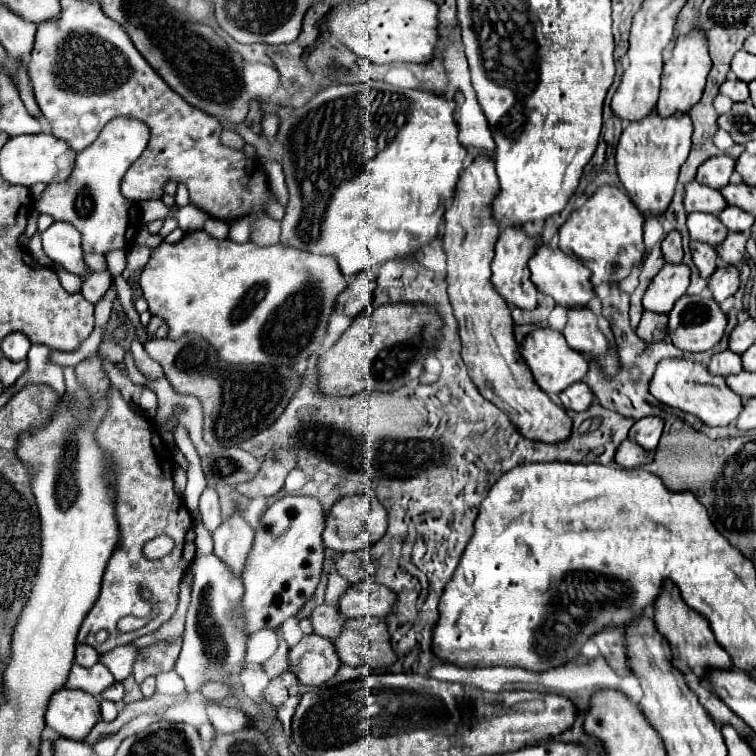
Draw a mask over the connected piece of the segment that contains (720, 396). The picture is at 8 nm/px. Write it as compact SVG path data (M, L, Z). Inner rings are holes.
M662 359L650 379L648 391L664 405L680 409L684 413L690 413L698 417L704 425L716 427L716 425L728 425L734 423L738 417L738 411L742 407L742 399L734 395L728 387L724 377L710 375L704 365L690 361L690 359Z

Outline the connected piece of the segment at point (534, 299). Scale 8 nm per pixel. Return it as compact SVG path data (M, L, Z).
M506 227L506 231L500 231L500 237L496 241L496 257L492 261L492 285L508 305L524 311L532 311L538 305L538 289L530 281L530 269L526 267L534 249L536 241L526 237L524 231L518 231L516 227Z

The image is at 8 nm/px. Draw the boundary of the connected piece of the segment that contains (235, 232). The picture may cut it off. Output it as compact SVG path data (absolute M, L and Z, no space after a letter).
M242 217L238 219L236 223L232 223L229 228L229 239L232 241L238 241L238 243L246 243L250 239L250 225L252 221L248 217Z

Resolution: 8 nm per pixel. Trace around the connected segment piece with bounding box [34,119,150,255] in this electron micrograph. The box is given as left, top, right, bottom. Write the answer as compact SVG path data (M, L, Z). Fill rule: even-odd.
M112 119L98 139L78 153L76 167L68 181L50 183L44 189L44 197L34 203L40 213L52 215L56 221L66 221L82 233L84 253L102 253L114 249L126 249L132 241L130 233L136 235L140 227L138 207L120 193L120 181L128 167L142 155L148 143L148 127L136 119ZM128 203L128 205L126 205ZM128 233L128 235L126 235Z

